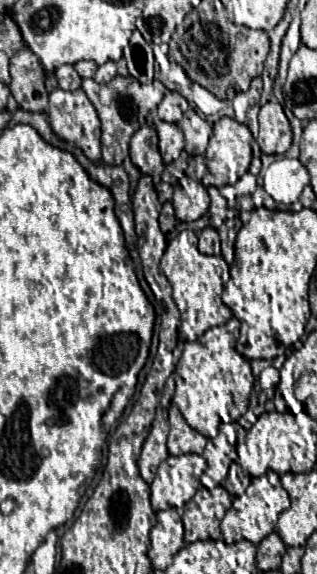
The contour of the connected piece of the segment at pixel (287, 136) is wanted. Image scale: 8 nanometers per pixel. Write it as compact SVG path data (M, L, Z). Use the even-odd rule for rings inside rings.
M268 102L260 108L258 144L264 154L284 154L292 144L290 122L278 102Z

